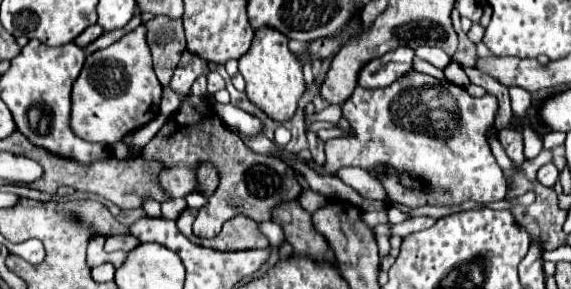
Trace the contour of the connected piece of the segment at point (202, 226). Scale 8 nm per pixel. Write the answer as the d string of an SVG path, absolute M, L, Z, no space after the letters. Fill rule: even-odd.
M195 81L189 95L185 95L181 109L173 113L159 133L145 145L141 157L149 157L149 161L160 161L164 169L160 172L158 183L171 197L184 197L197 185L197 177L193 177L193 165L197 161L213 161L217 165L219 185L213 197L207 197L207 205L199 209L199 215L193 223L193 233L197 237L215 237L223 223L239 213L255 221L269 221L271 209L287 199L297 199L301 193L301 185L297 181L295 169L283 163L281 159L257 155L251 151L237 133L229 131L221 117L213 111L207 101L207 83ZM289 169L291 169L291 195L289 195Z

